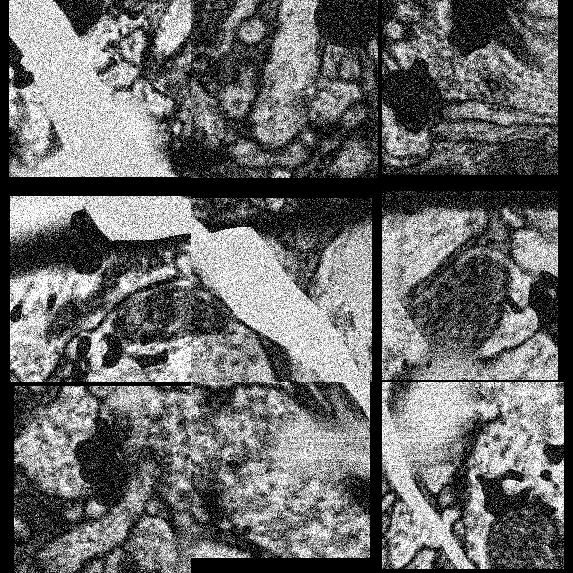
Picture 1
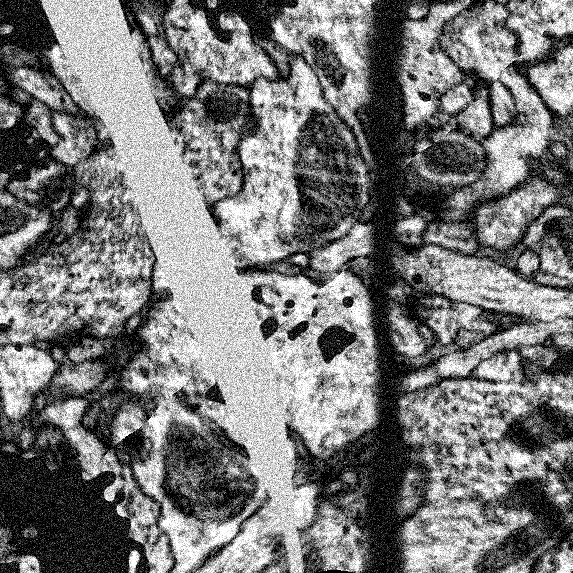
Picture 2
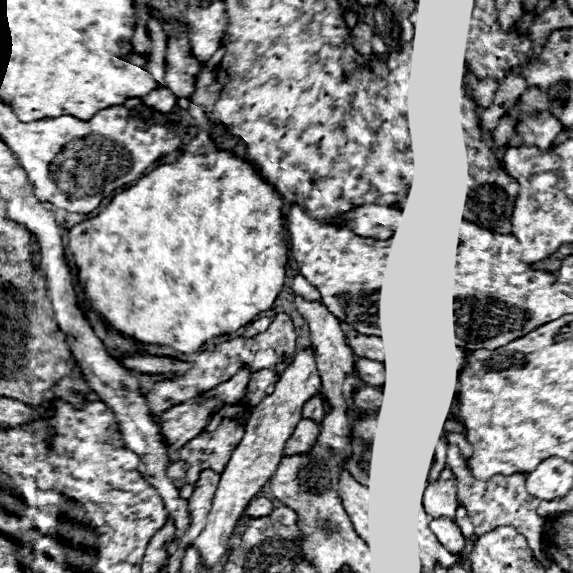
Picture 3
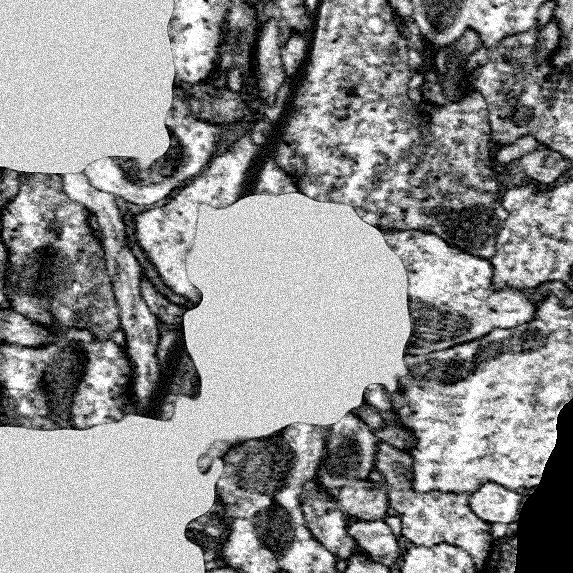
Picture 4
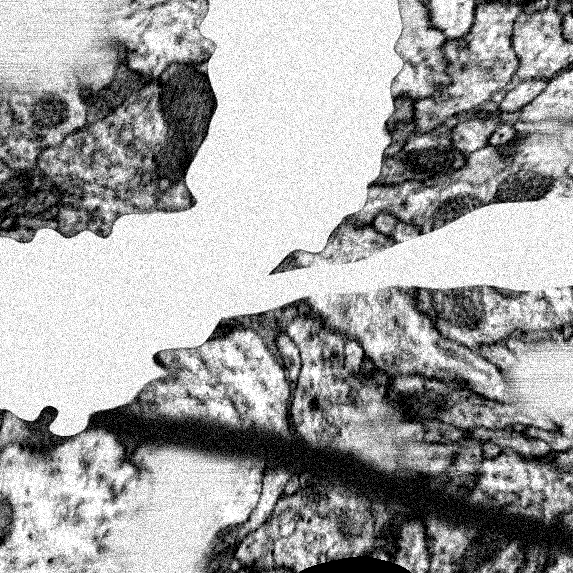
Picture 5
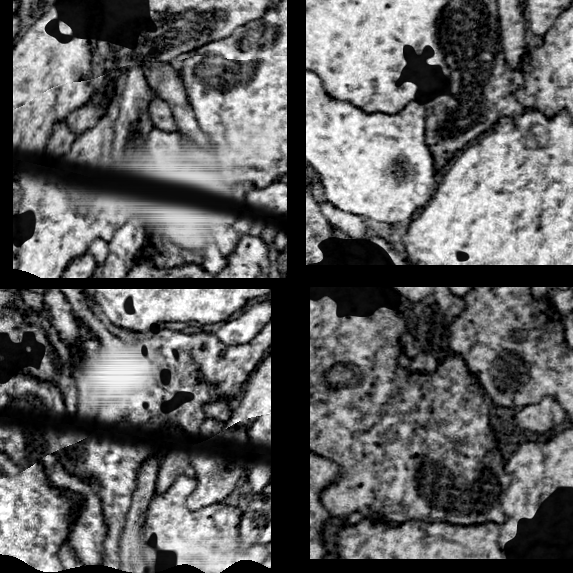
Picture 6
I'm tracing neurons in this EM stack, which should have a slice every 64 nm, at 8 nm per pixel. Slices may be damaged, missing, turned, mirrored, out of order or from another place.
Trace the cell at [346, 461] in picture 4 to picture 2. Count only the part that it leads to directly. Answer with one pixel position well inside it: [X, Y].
[449, 159]

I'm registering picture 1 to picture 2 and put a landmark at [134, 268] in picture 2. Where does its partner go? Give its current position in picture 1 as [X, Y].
[255, 416]

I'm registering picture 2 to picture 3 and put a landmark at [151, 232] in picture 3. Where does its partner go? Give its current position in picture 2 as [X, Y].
[305, 367]

